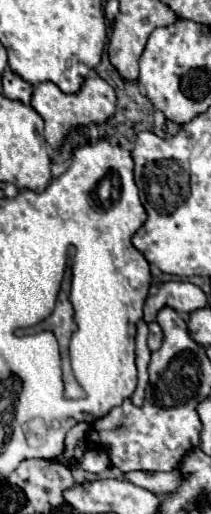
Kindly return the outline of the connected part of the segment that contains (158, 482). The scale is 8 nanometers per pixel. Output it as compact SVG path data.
M172 469L168 473L150 473L150 471L132 471L132 473L124 473L124 479L152 491L154 495L166 495L176 491L176 487L180 485L180 481L184 479L178 469Z

